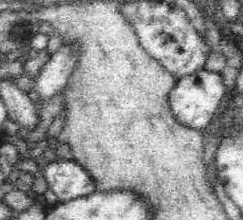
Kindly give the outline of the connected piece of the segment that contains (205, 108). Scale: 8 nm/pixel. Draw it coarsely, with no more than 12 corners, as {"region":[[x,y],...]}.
{"region":[[204,69],[169,93],[184,127],[202,130],[218,109],[220,73]]}

